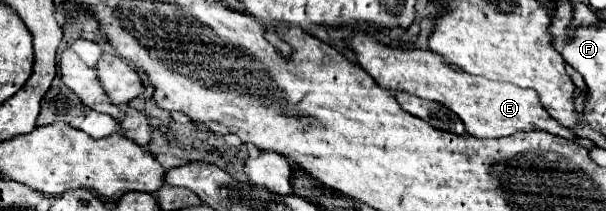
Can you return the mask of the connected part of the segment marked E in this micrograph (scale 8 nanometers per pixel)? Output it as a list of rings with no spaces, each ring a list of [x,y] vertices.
[[[357,31],[347,37],[347,47],[355,53],[359,65],[381,87],[391,91],[409,91],[421,99],[443,103],[453,113],[457,113],[457,117],[465,123],[467,133],[473,137],[507,137],[521,129],[543,129],[565,139],[575,137],[571,129],[559,125],[555,119],[549,119],[549,113],[541,107],[535,91],[515,87],[513,83],[501,83],[479,75],[469,75],[459,67],[453,67],[453,63],[449,63],[443,55],[427,49],[401,49],[383,45],[365,31]]]

